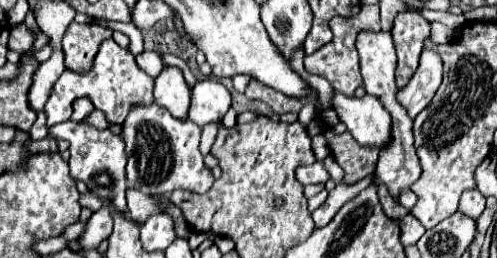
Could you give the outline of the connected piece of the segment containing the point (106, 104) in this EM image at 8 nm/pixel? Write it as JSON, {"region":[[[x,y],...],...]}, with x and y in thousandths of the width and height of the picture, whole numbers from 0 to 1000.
{"region":[[[211,155],[207,178],[199,178],[199,194],[207,194],[207,209],[191,217],[191,271],[159,287],[159,279],[143,279],[139,264],[131,264],[131,279],[119,295],[103,357],[103,380],[91,403],[95,488],[111,488],[119,473],[139,465],[143,403],[147,388],[163,372],[175,372],[191,403],[191,419],[207,426],[207,442],[215,450],[215,473],[223,481],[247,481],[264,403],[308,395],[308,302],[272,248],[272,217],[260,194],[235,178],[227,155]]]}

